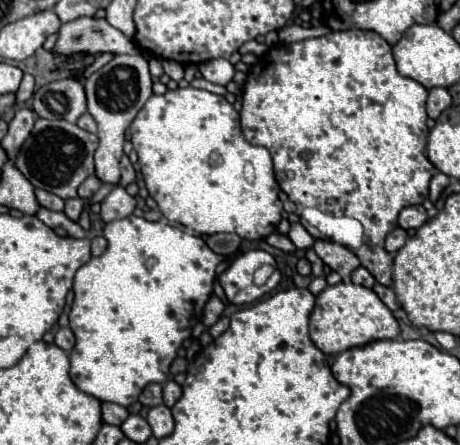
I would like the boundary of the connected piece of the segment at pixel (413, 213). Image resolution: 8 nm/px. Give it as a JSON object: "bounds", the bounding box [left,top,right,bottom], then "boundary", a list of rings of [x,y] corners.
{"bounds":[399,205,427,229],"boundary":[[[413,205],[413,207],[405,207],[399,213],[399,225],[403,229],[417,229],[427,221],[427,213],[423,205]]]}

